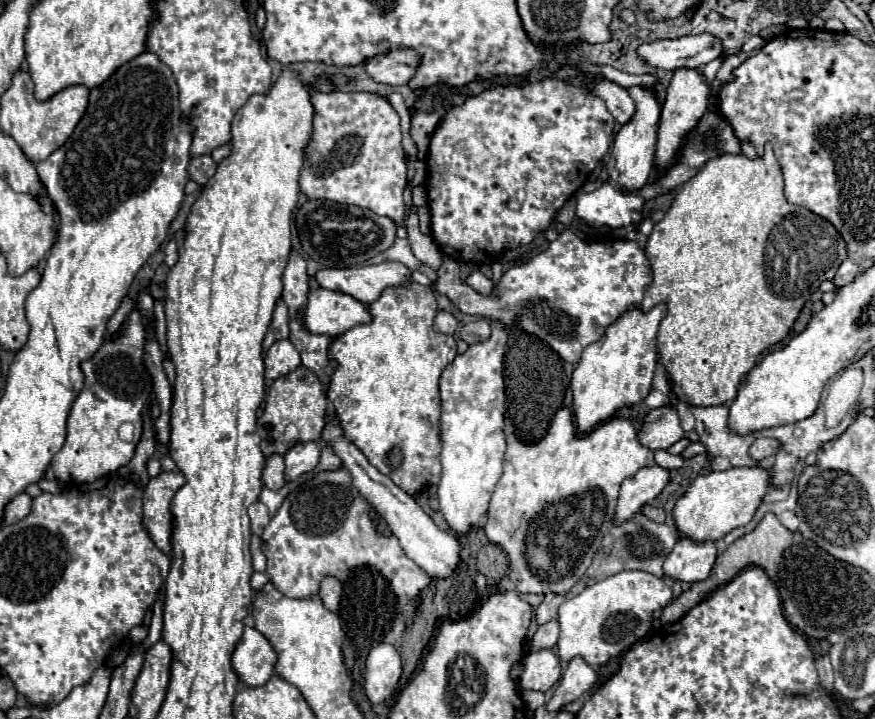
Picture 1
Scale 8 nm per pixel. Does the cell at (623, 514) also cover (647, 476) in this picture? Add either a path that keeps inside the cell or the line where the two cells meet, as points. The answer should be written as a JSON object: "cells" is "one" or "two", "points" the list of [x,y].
{"cells":"one","points":[[626,498]]}

